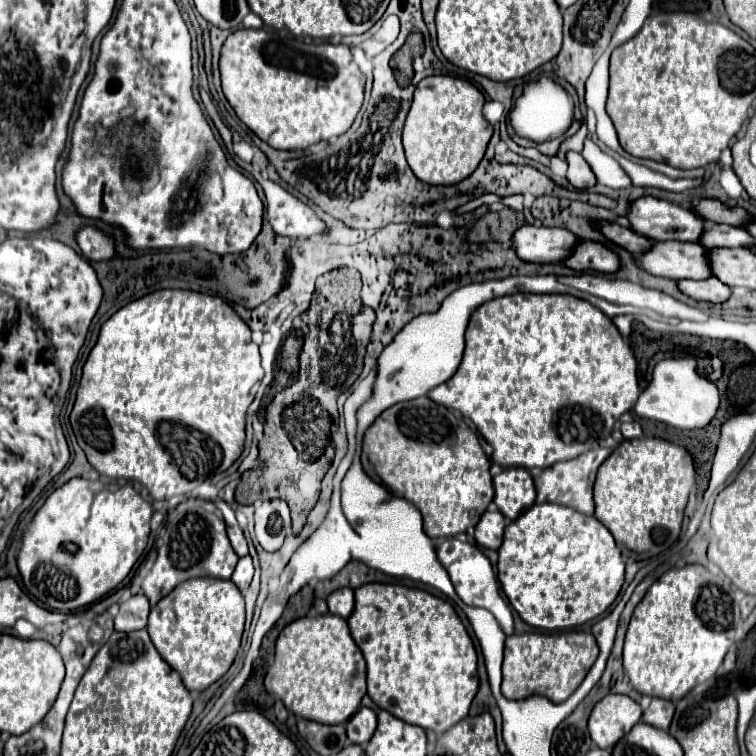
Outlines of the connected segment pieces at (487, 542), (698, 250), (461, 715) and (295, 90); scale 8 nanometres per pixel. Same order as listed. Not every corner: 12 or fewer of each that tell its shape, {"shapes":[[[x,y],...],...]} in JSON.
{"shapes":[[[499,511],[483,513],[475,527],[477,545],[497,551],[507,519]],[[655,243],[639,269],[667,279],[707,279],[705,247]],[[355,589],[367,693],[439,735],[467,717],[477,651],[447,601]],[[239,29],[221,49],[237,117],[275,149],[353,125],[347,45]]]}

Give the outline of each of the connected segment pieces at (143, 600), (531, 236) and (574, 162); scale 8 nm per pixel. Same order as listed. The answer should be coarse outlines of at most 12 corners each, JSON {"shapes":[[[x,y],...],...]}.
{"shapes":[[[143,593],[121,603],[115,631],[145,629],[149,599]],[[523,225],[513,249],[527,263],[559,263],[577,241],[569,231]],[[567,153],[567,179],[575,189],[593,187],[595,175],[581,153]]]}

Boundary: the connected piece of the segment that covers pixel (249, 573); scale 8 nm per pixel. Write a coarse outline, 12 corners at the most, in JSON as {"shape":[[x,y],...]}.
{"shape":[[241,557],[231,581],[245,593],[253,579],[251,557]]}

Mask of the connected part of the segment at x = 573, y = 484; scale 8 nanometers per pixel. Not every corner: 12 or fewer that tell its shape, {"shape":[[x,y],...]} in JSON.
{"shape":[[613,449],[543,469],[537,503],[593,515],[593,483]]}

